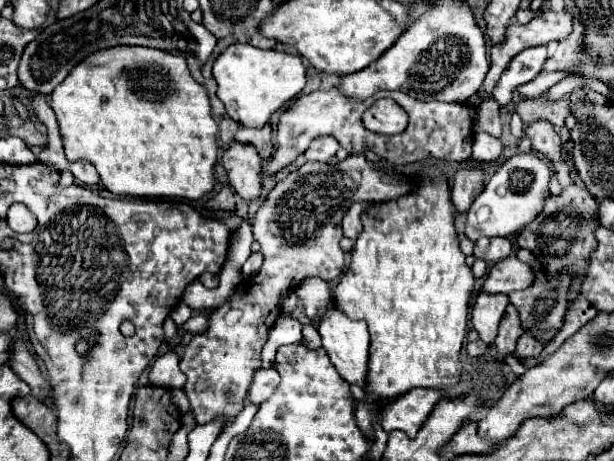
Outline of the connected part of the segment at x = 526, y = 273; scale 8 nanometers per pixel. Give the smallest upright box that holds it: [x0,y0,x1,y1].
[482,255,534,295]

